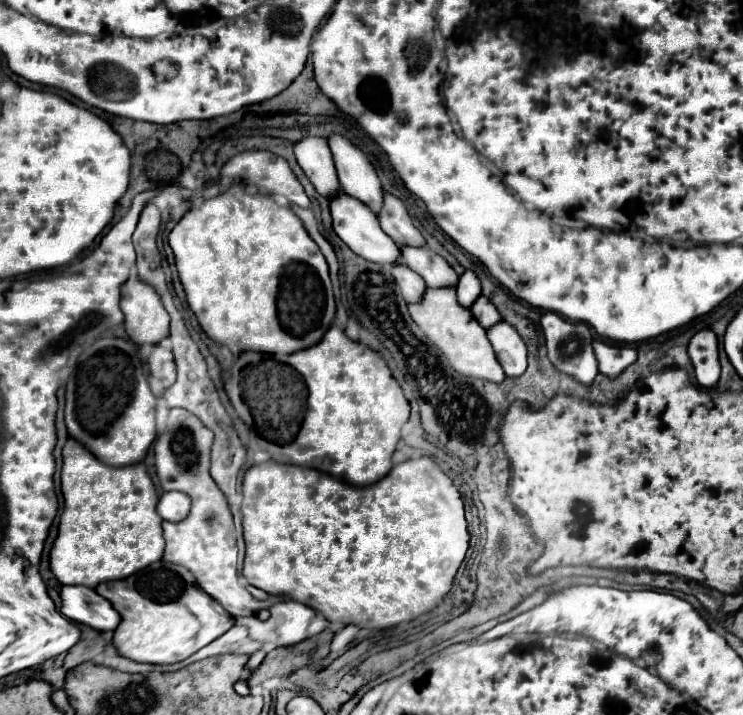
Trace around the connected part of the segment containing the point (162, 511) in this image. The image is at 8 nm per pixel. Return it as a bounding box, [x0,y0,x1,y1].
[157,492,191,522]

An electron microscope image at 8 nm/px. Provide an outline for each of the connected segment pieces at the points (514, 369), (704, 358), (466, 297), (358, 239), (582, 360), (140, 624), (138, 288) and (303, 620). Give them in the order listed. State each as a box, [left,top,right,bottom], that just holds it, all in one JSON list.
[[487,320,527,376],[689,328,721,388],[457,270,481,308],[329,194,401,264],[541,312,599,386],[95,562,235,662],[121,276,169,344],[237,600,315,650]]

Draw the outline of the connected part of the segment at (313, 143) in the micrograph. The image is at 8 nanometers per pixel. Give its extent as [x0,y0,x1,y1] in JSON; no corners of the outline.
[293,136,339,198]

